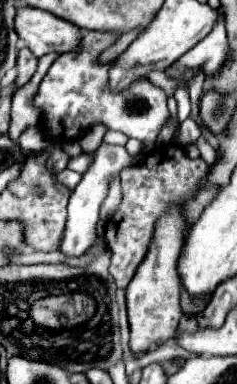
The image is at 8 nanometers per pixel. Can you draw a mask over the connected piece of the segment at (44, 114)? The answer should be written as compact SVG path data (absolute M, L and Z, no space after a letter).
M84 29L78 51L64 53L52 63L38 87L38 93L32 97L32 105L38 109L42 119L42 129L50 139L60 139L60 143L64 143L74 135L74 141L78 141L86 133L86 129L104 125L110 131L120 131L142 141L144 147L150 145L150 151L156 147L156 137L168 119L168 95L146 77L132 81L118 93L110 89L110 69L116 59L110 63L100 63L100 55L108 47L112 47L118 37L120 33Z

